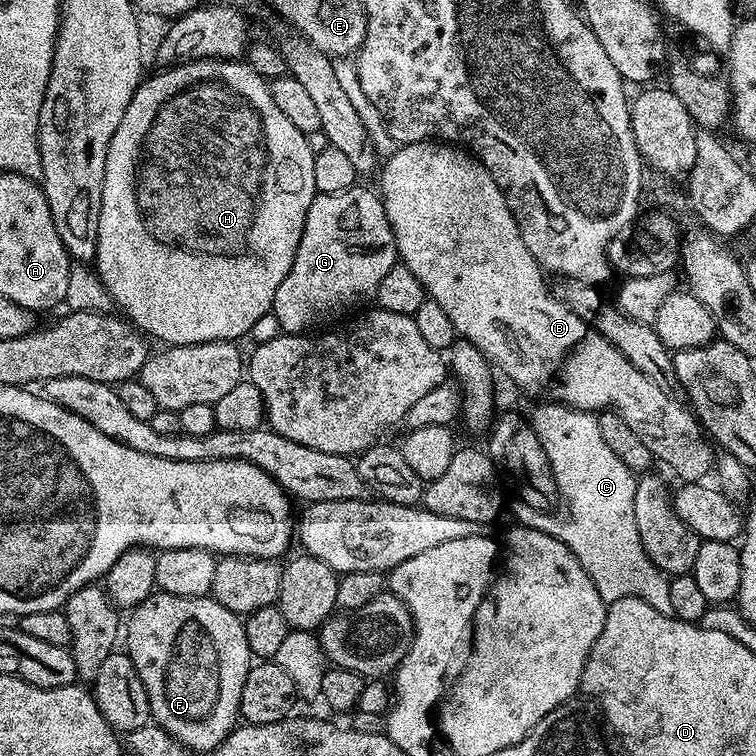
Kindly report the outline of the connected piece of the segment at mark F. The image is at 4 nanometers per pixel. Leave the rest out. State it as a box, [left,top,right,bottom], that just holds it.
[126,591,254,754]

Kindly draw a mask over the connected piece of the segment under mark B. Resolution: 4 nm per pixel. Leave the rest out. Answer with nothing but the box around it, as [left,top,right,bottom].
[378,140,714,481]

